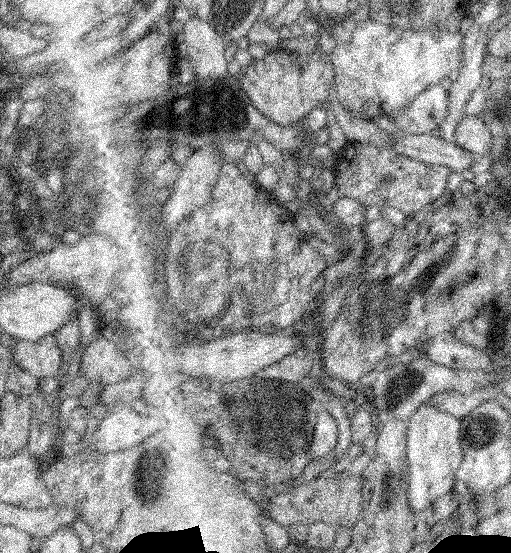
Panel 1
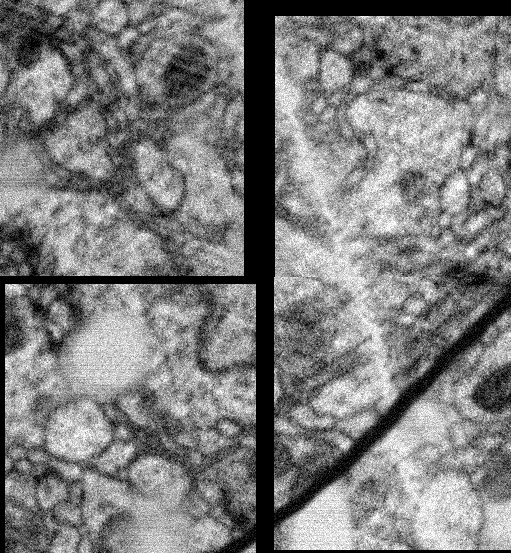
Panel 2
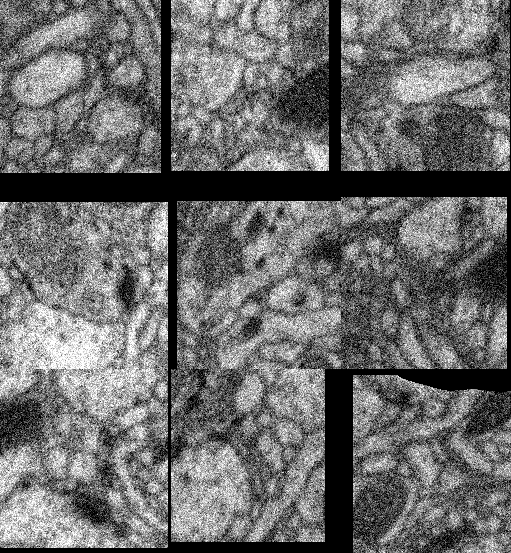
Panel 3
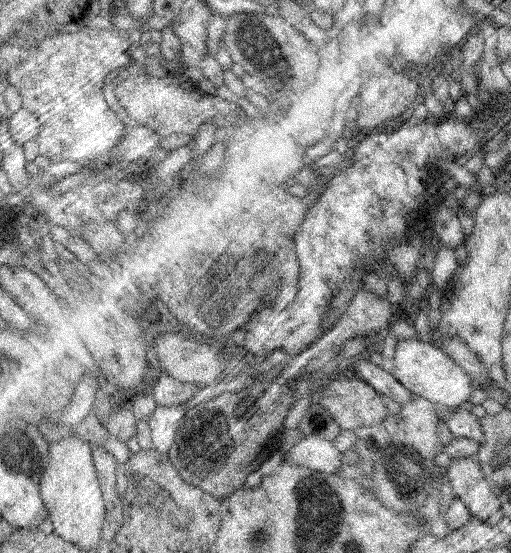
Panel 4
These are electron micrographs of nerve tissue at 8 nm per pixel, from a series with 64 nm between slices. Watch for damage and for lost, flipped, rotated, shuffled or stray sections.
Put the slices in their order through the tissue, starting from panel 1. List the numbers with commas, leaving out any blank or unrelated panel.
1, 3, 4, 2

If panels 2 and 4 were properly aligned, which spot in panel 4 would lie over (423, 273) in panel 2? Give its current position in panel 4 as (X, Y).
(57, 202)

